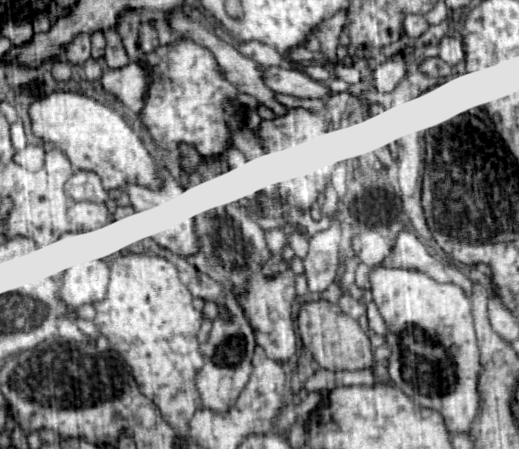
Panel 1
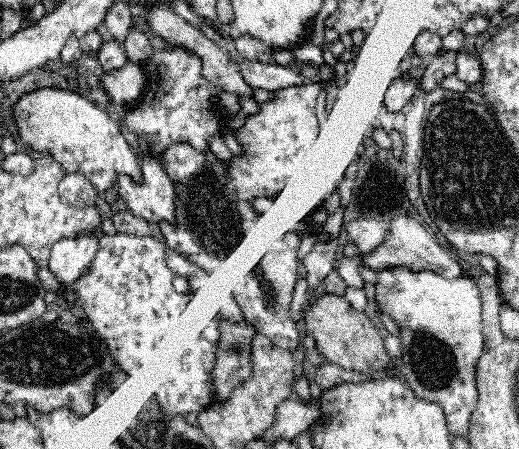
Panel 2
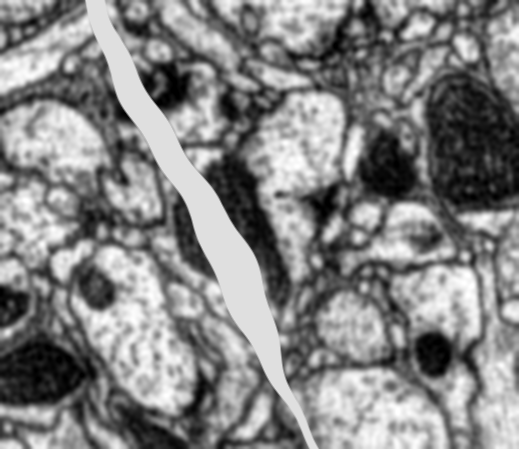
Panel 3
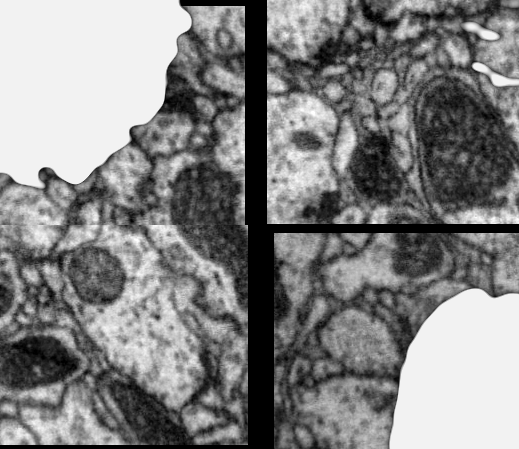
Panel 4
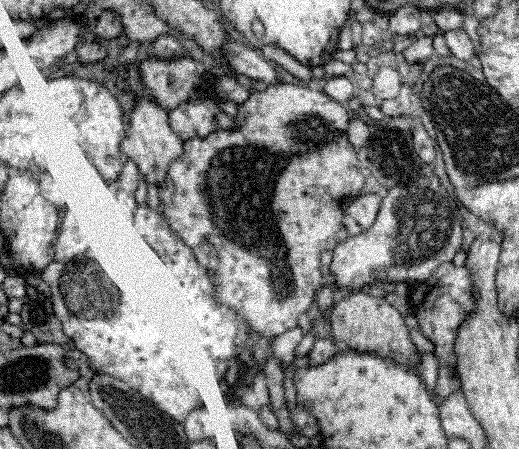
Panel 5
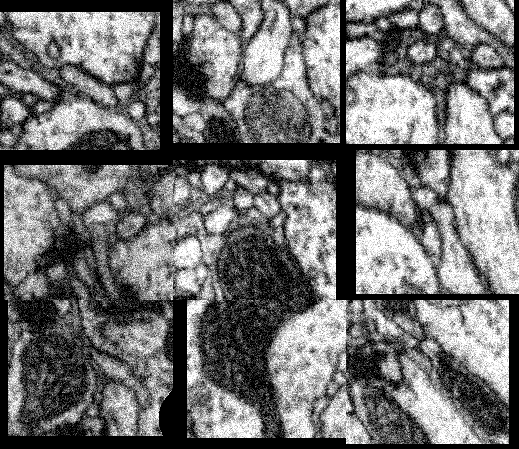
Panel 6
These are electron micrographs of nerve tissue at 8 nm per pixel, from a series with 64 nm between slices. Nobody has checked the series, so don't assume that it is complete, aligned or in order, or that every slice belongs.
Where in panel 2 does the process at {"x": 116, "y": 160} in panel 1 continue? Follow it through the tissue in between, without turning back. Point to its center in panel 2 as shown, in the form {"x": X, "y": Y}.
{"x": 80, "y": 137}

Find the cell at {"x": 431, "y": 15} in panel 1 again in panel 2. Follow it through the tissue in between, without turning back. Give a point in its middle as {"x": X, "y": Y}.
{"x": 454, "y": 42}

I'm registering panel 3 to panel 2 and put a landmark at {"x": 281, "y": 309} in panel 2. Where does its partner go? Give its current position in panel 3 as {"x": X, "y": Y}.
{"x": 289, "y": 296}

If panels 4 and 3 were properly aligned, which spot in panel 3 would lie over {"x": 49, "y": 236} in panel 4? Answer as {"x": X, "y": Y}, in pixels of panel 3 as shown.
{"x": 50, "y": 246}

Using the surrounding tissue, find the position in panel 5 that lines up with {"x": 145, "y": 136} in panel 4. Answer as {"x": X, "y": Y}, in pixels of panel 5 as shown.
{"x": 180, "y": 121}

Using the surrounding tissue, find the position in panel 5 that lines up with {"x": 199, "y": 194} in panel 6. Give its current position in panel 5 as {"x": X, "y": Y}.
{"x": 390, "y": 30}

